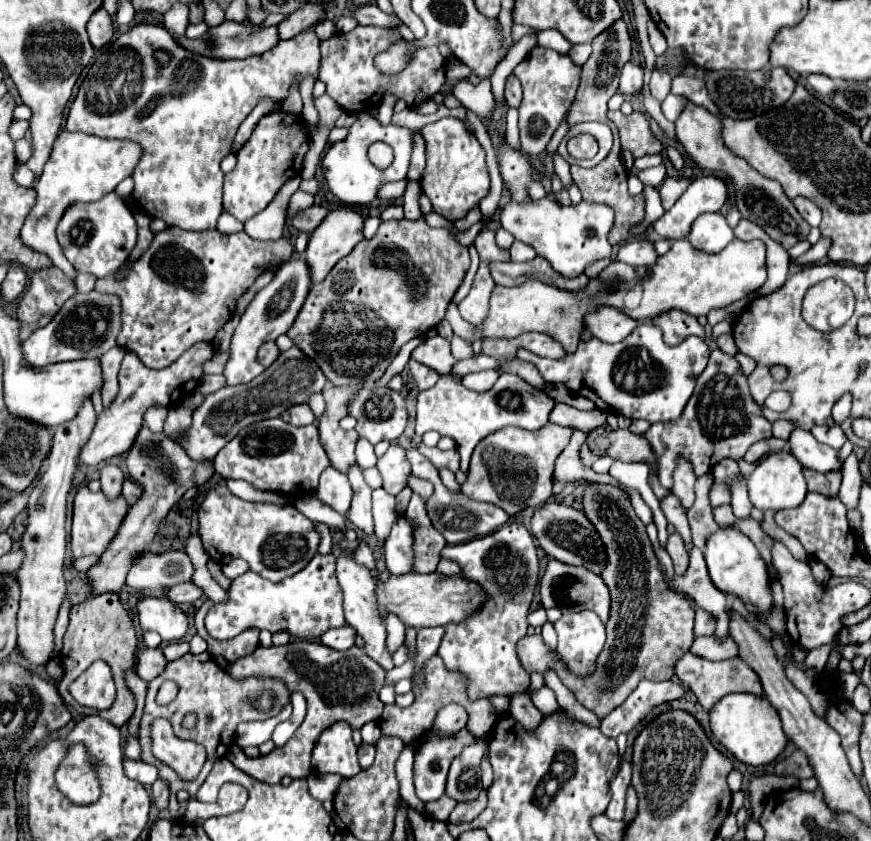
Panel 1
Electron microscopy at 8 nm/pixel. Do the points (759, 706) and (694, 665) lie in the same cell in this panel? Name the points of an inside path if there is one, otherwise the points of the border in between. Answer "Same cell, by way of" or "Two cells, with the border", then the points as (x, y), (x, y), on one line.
Two cells, with the border (710, 713), (714, 710), (717, 702), (727, 696), (727, 694), (750, 692), (764, 695)

